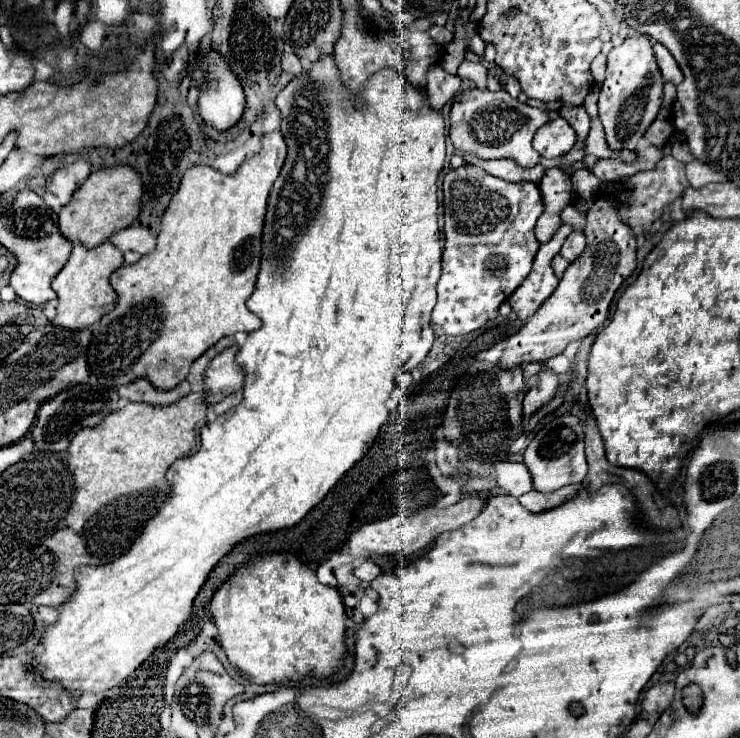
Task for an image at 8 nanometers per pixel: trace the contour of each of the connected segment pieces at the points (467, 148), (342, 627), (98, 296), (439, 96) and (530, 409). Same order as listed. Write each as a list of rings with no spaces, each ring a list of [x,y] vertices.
[[[468,88],[454,100],[450,112],[450,140],[456,150],[478,156],[482,160],[510,158],[524,168],[532,168],[538,164],[540,154],[532,150],[532,136],[540,126],[548,122],[544,110],[532,108],[528,104],[520,104],[506,90],[490,92]]]
[[[282,552],[262,554],[260,558],[252,558],[252,562],[248,562],[248,566],[240,566],[240,570],[236,570],[236,574],[232,574],[232,578],[228,578],[228,582],[224,582],[224,586],[218,586],[218,590],[214,592],[214,596],[210,600],[210,612],[218,626],[220,642],[222,642],[222,648],[224,648],[230,664],[234,668],[238,668],[242,672],[242,676],[246,676],[250,682],[274,684],[274,682],[286,682],[286,680],[300,680],[304,676],[330,676],[340,666],[340,660],[344,654],[344,632],[346,632],[346,612],[344,612],[342,596],[336,588],[320,584],[316,578],[316,572],[312,568],[308,568],[306,564],[302,564],[298,558],[290,558],[288,554],[282,554]]]
[[[104,242],[96,248],[86,248],[84,244],[74,244],[66,266],[52,280],[52,288],[58,294],[58,314],[52,322],[62,328],[80,330],[80,328],[92,326],[104,314],[108,314],[112,310],[112,306],[116,306],[116,292],[112,290],[108,278],[116,268],[122,266],[122,262],[124,262],[122,252],[112,242]]]
[[[434,64],[428,68],[426,80],[428,80],[426,88],[430,94],[430,104],[434,108],[442,108],[462,90],[462,78],[448,74],[440,64]]]
[[[542,362],[542,370],[538,372],[538,384],[528,388],[524,396],[524,418],[532,416],[540,406],[550,402],[558,390],[558,374],[548,368],[546,362]]]

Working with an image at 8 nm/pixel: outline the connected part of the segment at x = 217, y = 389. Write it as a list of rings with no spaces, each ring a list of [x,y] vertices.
[[[232,346],[218,354],[206,370],[206,402],[216,404],[226,396],[238,392],[244,386],[244,368],[236,362],[238,346]]]

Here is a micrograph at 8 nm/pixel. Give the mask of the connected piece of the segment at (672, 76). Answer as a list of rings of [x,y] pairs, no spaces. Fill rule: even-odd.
[[[654,44],[654,54],[656,54],[656,60],[658,60],[658,66],[662,70],[664,80],[678,86],[682,82],[682,72],[680,72],[674,56],[662,44]]]

